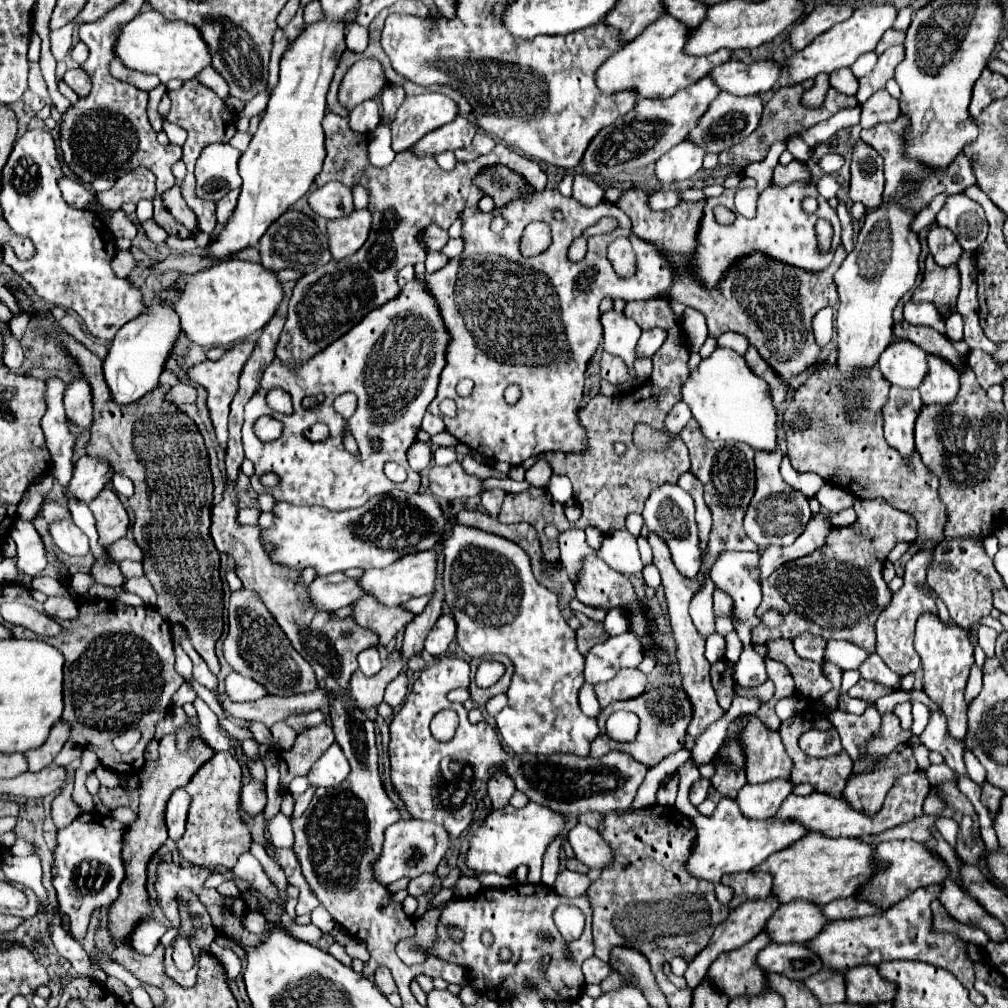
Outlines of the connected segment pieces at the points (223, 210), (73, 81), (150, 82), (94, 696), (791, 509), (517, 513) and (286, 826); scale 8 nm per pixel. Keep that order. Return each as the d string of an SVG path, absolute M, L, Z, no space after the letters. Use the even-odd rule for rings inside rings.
M231 190L223 200L217 202L217 212L223 214L223 216L217 216L217 222L223 226L227 224L227 220L231 218L229 214L235 210L235 204L237 204L237 198L239 198L239 190Z
M69 68L69 70L65 72L63 80L65 80L67 86L71 86L81 98L91 92L91 78L89 78L87 72L81 70L81 68Z
M112 60L110 63L110 73L116 79L129 82L129 84L133 84L135 88L145 90L145 92L151 92L155 86L161 84L155 76L149 76L149 74L143 74L143 72L135 72L135 70L125 70L117 60Z
M85 600L81 616L61 626L65 632L51 638L37 636L27 628L9 630L15 638L43 638L63 652L65 710L61 720L71 724L69 740L81 748L93 750L105 768L121 776L137 776L143 768L143 750L155 736L155 724L167 716L171 710L171 696L185 682L173 668L171 626L155 608L133 608L117 600ZM127 728L137 728L141 732L141 742L129 754L121 754L115 750L113 738Z
M777 448L775 452L755 452L755 496L751 498L751 504L745 512L745 532L747 536L759 546L767 548L771 544L779 546L789 546L807 526L811 520L811 510L809 510L809 500L795 488L791 488L779 474L779 464L781 464L783 452Z
M529 488L521 494L507 494L499 514L499 520L503 524L529 522L535 526L535 530L541 522L545 524L549 518L557 518L557 522L549 522L557 530L565 532L571 528L571 522L563 514L563 504L553 502L545 488Z
M277 814L273 820L267 822L269 840L277 848L291 848L293 846L293 830L291 830L291 818L285 814Z

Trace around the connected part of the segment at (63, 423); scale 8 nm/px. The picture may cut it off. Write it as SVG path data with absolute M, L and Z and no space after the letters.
M57 378L47 380L47 412L43 416L41 428L45 432L47 448L51 452L51 472L55 480L67 488L67 482L71 480L71 454L75 446L75 436L69 432L65 408L61 402L61 382Z

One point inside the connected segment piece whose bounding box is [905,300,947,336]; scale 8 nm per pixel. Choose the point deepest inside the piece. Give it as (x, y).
(926, 313)

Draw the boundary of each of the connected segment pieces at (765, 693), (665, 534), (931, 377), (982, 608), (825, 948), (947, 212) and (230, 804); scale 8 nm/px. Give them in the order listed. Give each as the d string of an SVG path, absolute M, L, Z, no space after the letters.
M767 680L763 685L754 689L737 689L737 695L743 697L756 697L761 703L765 703L771 699L775 693L775 686L772 680Z
M665 482L657 490L653 490L651 496L647 498L643 520L651 532L657 532L667 542L677 570L687 578L695 578L701 568L701 550L699 550L699 536L697 536L697 524L695 524L695 506L691 496L683 492L683 488L679 488L677 484Z
M927 356L927 376L919 386L925 404L951 404L959 392L959 372L939 360L939 356Z
M941 540L933 548L933 560L927 566L927 582L949 608L953 622L965 630L975 626L983 616L989 616L993 610L991 592L993 588L1003 586L993 560L985 554L981 544L975 544L975 540Z
M927 886L919 888L909 894L901 904L893 906L885 914L879 916L865 916L865 918L851 918L851 920L833 920L827 922L827 928L815 936L815 940L807 942L805 946L813 950L825 968L835 972L845 972L845 968L855 968L861 964L881 964L887 960L921 960L939 968L949 970L963 986L969 988L969 998L973 1004L981 1006L985 996L973 988L975 972L973 962L983 960L983 950L975 948L973 944L961 942L957 936L949 932L933 932L931 928L931 902L941 892L941 886Z
M965 194L947 196L945 206L937 214L937 224L953 230L965 250L977 250L987 238L987 220L983 208Z
M217 752L207 764L203 764L203 768L199 768L199 772L185 786L185 790L191 794L191 808L187 818L187 830L181 840L177 840L177 850L187 862L205 868L223 866L231 870L237 858L249 850L251 834L237 812L241 778L243 774L239 762L229 752Z

